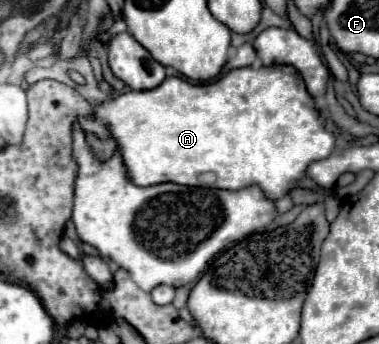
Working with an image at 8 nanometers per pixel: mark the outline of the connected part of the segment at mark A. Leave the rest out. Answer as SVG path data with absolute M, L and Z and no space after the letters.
M289 65L259 69L241 67L213 83L201 85L193 85L179 77L167 77L155 89L127 91L103 103L95 103L91 115L77 117L73 123L81 131L97 135L101 141L115 139L127 177L139 187L177 183L235 191L257 183L269 199L279 199L305 175L311 161L325 159L335 147L335 135L323 127L323 117L317 113L301 75Z

